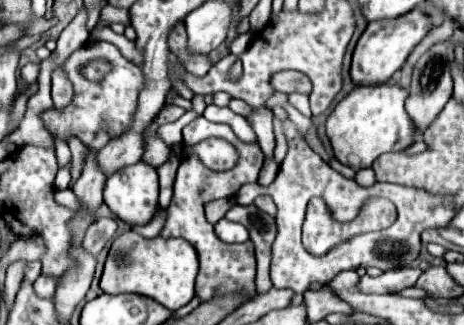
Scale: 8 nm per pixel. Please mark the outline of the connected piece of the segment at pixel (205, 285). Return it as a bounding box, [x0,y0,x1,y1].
[160,117,264,301]

